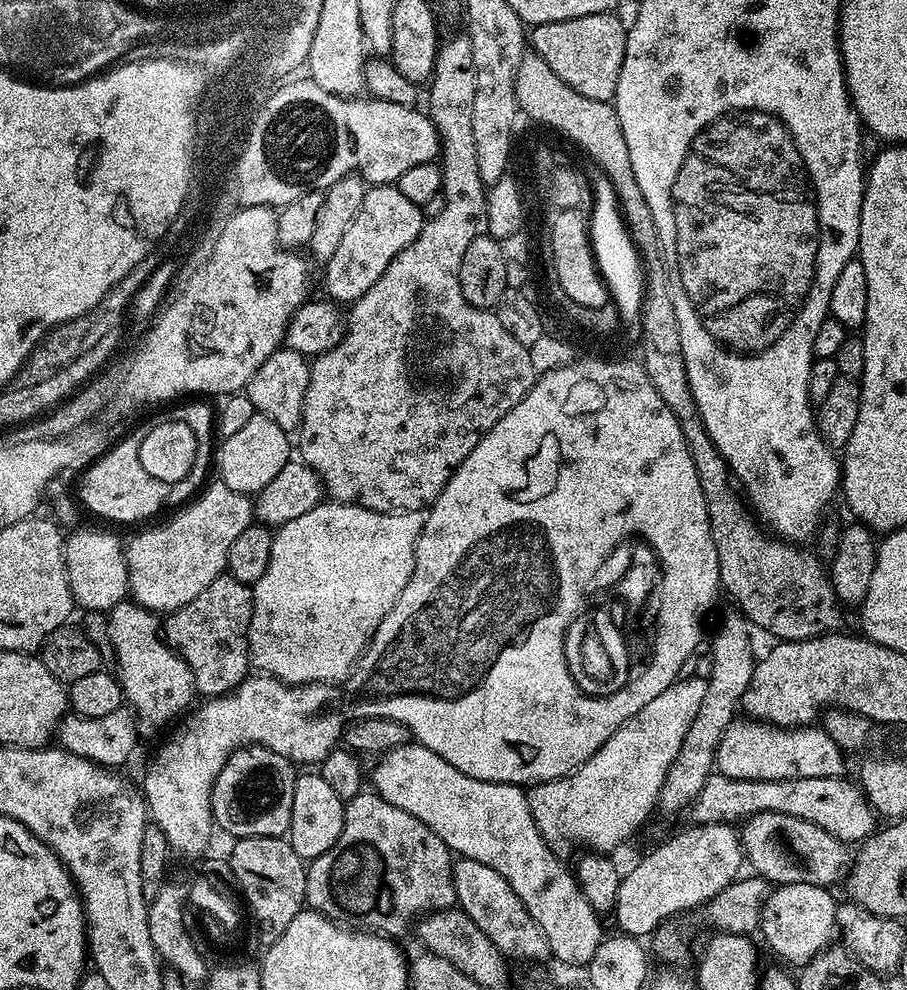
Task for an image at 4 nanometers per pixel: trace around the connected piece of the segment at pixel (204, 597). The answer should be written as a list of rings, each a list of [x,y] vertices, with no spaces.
[[[227,574],[214,578],[194,602],[186,602],[162,620],[162,635],[168,645],[190,666],[192,686],[201,697],[232,692],[250,672],[248,627],[252,617],[252,589]]]

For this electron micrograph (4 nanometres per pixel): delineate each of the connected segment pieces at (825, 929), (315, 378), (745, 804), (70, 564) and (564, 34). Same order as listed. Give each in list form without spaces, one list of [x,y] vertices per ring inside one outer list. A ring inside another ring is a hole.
[[[808,883],[782,884],[773,887],[764,899],[762,914],[760,915],[759,935],[764,935],[764,940],[768,943],[768,948],[776,956],[781,956],[785,960],[783,963],[803,966],[816,957],[817,953],[829,947],[833,934],[836,934],[836,908],[837,899],[834,900],[827,887],[822,887]]]
[[[468,35],[452,36],[449,40],[447,37],[436,52],[432,78],[426,88],[426,100],[428,96],[426,111],[434,122],[437,134],[440,135],[438,163],[442,170],[442,182],[444,183],[442,189],[445,198],[444,209],[437,217],[425,219],[418,238],[414,238],[414,242],[410,242],[410,246],[406,246],[406,250],[402,250],[396,255],[390,262],[390,266],[386,266],[382,278],[378,278],[378,282],[374,282],[374,286],[370,286],[370,290],[366,290],[366,294],[362,294],[349,307],[352,309],[346,312],[344,337],[330,350],[315,357],[310,364],[310,382],[306,386],[304,409],[298,429],[298,437],[300,436],[298,456],[320,475],[320,482],[324,486],[325,493],[333,501],[341,504],[357,504],[375,512],[419,512],[431,508],[432,503],[438,498],[438,494],[442,494],[446,482],[450,482],[456,467],[466,458],[466,454],[470,454],[470,450],[474,450],[474,446],[478,446],[482,437],[507,412],[514,410],[514,406],[518,406],[518,402],[522,402],[522,398],[526,398],[526,394],[536,384],[538,373],[530,362],[528,346],[518,342],[518,339],[514,338],[505,326],[502,326],[495,311],[470,306],[470,302],[466,302],[466,294],[462,294],[462,286],[458,282],[458,270],[462,270],[462,258],[466,255],[466,246],[470,246],[470,242],[474,242],[474,238],[481,235],[482,221],[486,214],[486,202],[488,201],[485,185],[479,178],[477,147],[474,144],[473,118],[471,117],[477,79],[478,74],[474,74],[474,53],[470,50]]]
[[[713,774],[702,786],[702,790],[698,790],[698,796],[692,800],[691,812],[691,819],[695,823],[730,825],[759,812],[790,814],[794,818],[812,822],[814,826],[821,827],[827,834],[843,842],[863,842],[878,828],[878,817],[864,796],[864,789],[859,783],[852,781],[851,784],[848,778],[839,776],[789,780],[731,780],[728,776]]]
[[[76,530],[64,541],[64,561],[72,599],[81,609],[107,613],[129,595],[128,558],[125,545],[112,532]]]
[[[615,11],[603,12],[602,14],[586,14],[582,18],[570,18],[562,22],[546,22],[537,24],[530,32],[530,48],[537,56],[566,82],[578,94],[582,94],[591,100],[615,101],[616,87],[618,86],[618,74],[622,74],[622,58],[626,54],[626,38],[628,30],[625,21],[616,17]]]

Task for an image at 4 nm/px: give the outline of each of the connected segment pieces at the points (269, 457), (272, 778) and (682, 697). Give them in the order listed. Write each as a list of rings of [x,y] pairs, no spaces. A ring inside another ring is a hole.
[[[259,414],[252,416],[243,430],[220,440],[215,449],[214,468],[220,471],[219,483],[235,492],[260,492],[262,486],[266,486],[266,482],[270,482],[270,478],[274,478],[274,474],[278,474],[278,470],[282,470],[282,466],[286,466],[293,455],[294,448],[288,445],[288,440],[289,433],[284,432],[278,422],[270,422],[270,418]]]
[[[249,746],[234,750],[222,766],[222,774],[212,787],[212,818],[217,829],[229,832],[232,838],[242,836],[284,836],[290,826],[290,810],[294,810],[294,786],[297,769],[291,760],[282,758],[282,754],[274,754],[274,750]]]
[[[693,659],[682,662],[677,680],[666,688],[640,710],[634,718],[622,725],[611,737],[588,759],[582,767],[562,779],[533,785],[528,791],[528,805],[532,817],[543,838],[559,853],[565,854],[570,848],[569,842],[578,842],[585,848],[601,854],[610,854],[622,845],[649,816],[659,803],[662,782],[685,741],[686,731],[690,728],[698,709],[706,698],[705,677],[696,675]]]

